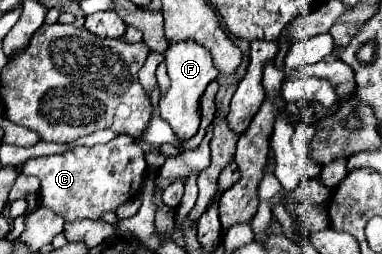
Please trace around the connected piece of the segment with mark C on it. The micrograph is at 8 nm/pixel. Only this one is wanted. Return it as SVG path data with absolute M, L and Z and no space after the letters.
M120 134L114 140L92 148L80 146L64 154L30 158L22 164L22 172L26 176L40 178L40 204L60 214L66 222L80 218L100 220L102 212L114 212L116 206L128 202L128 198L136 198L144 182L146 168L142 146L128 134Z

